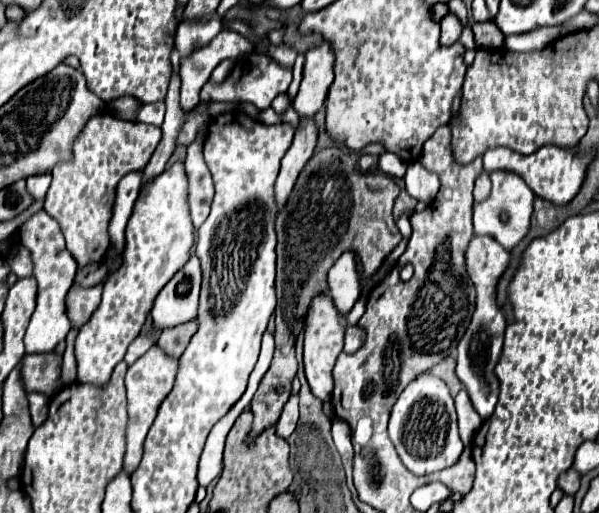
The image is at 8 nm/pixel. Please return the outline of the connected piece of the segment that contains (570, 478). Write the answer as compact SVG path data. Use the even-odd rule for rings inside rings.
M566 471L558 479L557 487L562 489L565 494L574 495L581 482L581 476L576 471Z

